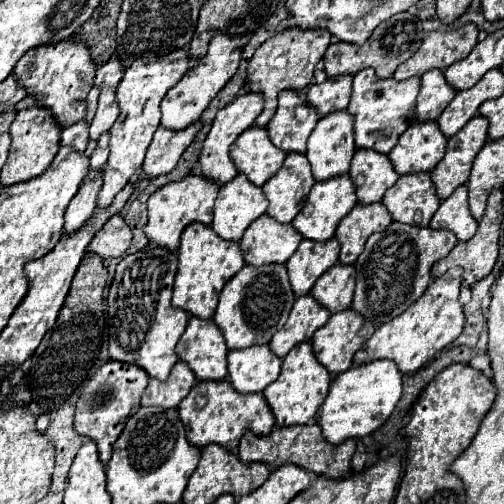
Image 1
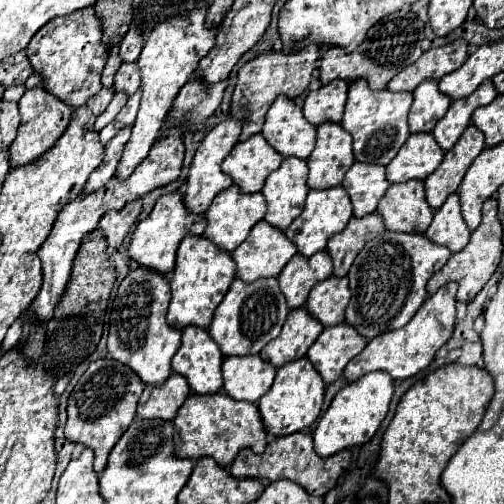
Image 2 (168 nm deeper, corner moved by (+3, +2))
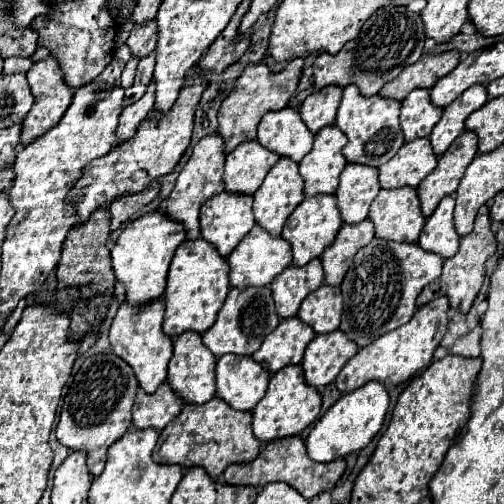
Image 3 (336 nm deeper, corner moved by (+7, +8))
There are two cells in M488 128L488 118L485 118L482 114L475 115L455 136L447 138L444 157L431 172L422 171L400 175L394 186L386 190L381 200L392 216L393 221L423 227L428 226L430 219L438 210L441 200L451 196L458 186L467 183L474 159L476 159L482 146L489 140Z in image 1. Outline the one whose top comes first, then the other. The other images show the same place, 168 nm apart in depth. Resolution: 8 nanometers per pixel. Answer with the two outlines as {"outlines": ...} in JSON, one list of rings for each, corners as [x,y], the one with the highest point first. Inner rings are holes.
{"outlines":[[[[477,114],[455,136],[447,138],[444,157],[431,171],[440,201],[467,183],[474,159],[489,140],[488,128],[488,118]]],[[[427,171],[400,175],[381,201],[393,221],[423,227],[430,224],[441,202]]]]}

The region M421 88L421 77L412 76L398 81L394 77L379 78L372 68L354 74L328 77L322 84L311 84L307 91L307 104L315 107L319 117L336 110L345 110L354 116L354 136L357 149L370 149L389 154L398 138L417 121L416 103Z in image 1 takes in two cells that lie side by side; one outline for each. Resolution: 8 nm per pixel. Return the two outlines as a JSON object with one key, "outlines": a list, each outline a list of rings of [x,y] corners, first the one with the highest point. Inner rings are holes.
{"outlines":[[[[364,68],[354,74],[347,112],[354,116],[356,148],[376,150],[388,155],[408,126],[417,121],[416,103],[420,88],[421,77],[418,76],[403,81],[394,77],[379,78],[372,68]]],[[[342,74],[328,77],[322,84],[311,84],[307,91],[307,104],[315,107],[319,117],[336,110],[345,110],[353,90],[353,76]]]]}

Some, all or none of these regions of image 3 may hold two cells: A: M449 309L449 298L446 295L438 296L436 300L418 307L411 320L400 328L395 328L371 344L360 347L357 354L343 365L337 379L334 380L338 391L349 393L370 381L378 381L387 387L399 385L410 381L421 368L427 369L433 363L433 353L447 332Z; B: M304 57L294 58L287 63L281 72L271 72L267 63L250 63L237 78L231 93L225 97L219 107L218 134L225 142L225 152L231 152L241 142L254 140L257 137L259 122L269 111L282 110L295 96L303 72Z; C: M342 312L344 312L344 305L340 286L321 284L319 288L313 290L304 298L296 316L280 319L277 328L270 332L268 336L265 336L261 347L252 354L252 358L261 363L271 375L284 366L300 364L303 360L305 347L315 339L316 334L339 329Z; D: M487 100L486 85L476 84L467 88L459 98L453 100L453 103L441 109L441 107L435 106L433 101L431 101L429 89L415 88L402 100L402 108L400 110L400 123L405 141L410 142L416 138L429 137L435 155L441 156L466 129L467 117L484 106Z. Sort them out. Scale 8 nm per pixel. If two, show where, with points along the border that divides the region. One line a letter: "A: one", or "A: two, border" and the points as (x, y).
A: one
B: one
C: two, border (296, 314), (306, 323), (316, 333)
D: two, border (443, 109), (435, 123), (428, 136)

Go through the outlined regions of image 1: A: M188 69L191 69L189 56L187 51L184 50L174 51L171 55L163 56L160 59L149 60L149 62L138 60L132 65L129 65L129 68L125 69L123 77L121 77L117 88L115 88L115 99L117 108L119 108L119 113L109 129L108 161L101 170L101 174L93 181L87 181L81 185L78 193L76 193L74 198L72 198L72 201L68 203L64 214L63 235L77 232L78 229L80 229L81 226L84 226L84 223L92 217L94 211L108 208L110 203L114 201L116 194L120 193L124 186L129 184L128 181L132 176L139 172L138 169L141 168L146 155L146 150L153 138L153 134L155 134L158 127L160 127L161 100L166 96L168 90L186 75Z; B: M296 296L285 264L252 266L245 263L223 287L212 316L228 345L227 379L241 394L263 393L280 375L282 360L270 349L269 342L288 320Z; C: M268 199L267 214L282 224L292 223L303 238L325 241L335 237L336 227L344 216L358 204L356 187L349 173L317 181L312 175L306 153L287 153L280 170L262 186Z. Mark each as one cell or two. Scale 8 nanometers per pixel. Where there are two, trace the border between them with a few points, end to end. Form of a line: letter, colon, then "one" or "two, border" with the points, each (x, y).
A: two, border (101, 172), (102, 180), (96, 192), (94, 204), (96, 209)
B: two, border (268, 344), (261, 343), (229, 350)
C: two, border (317, 181), (309, 189), (301, 208), (291, 220), (292, 222)

